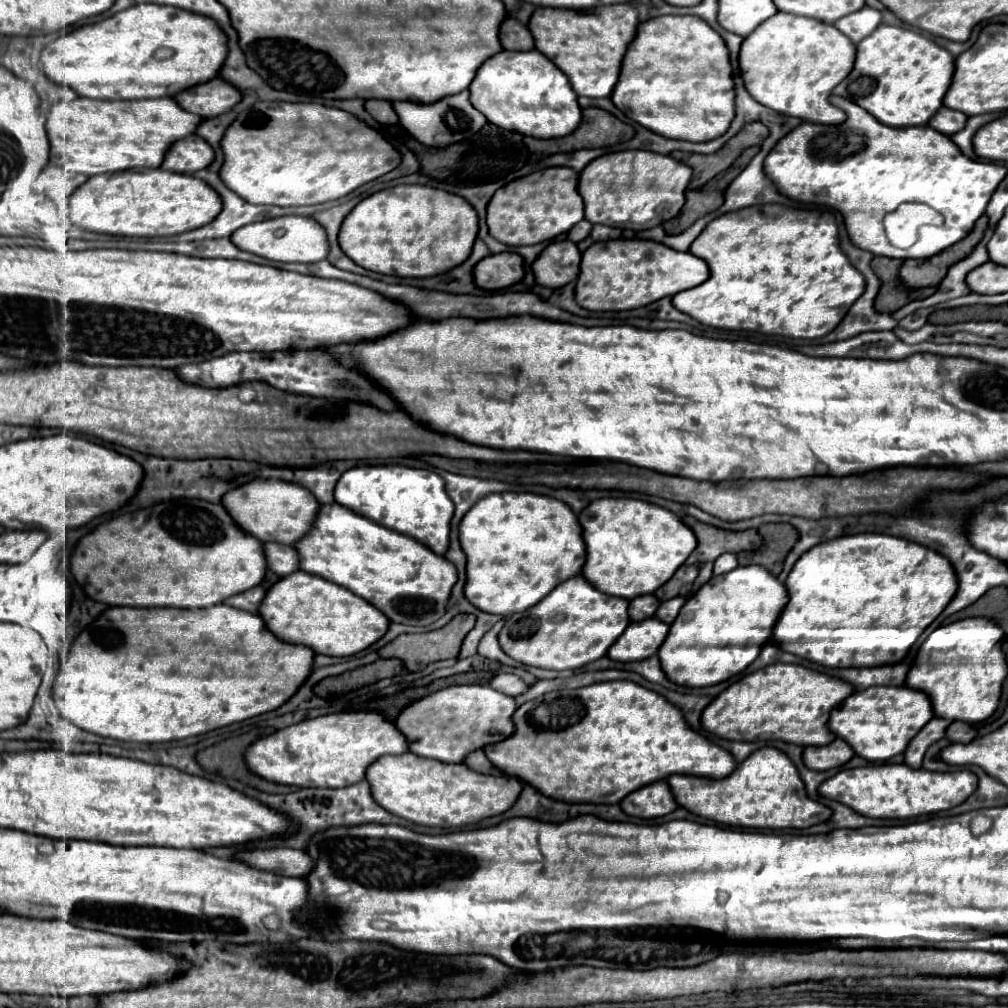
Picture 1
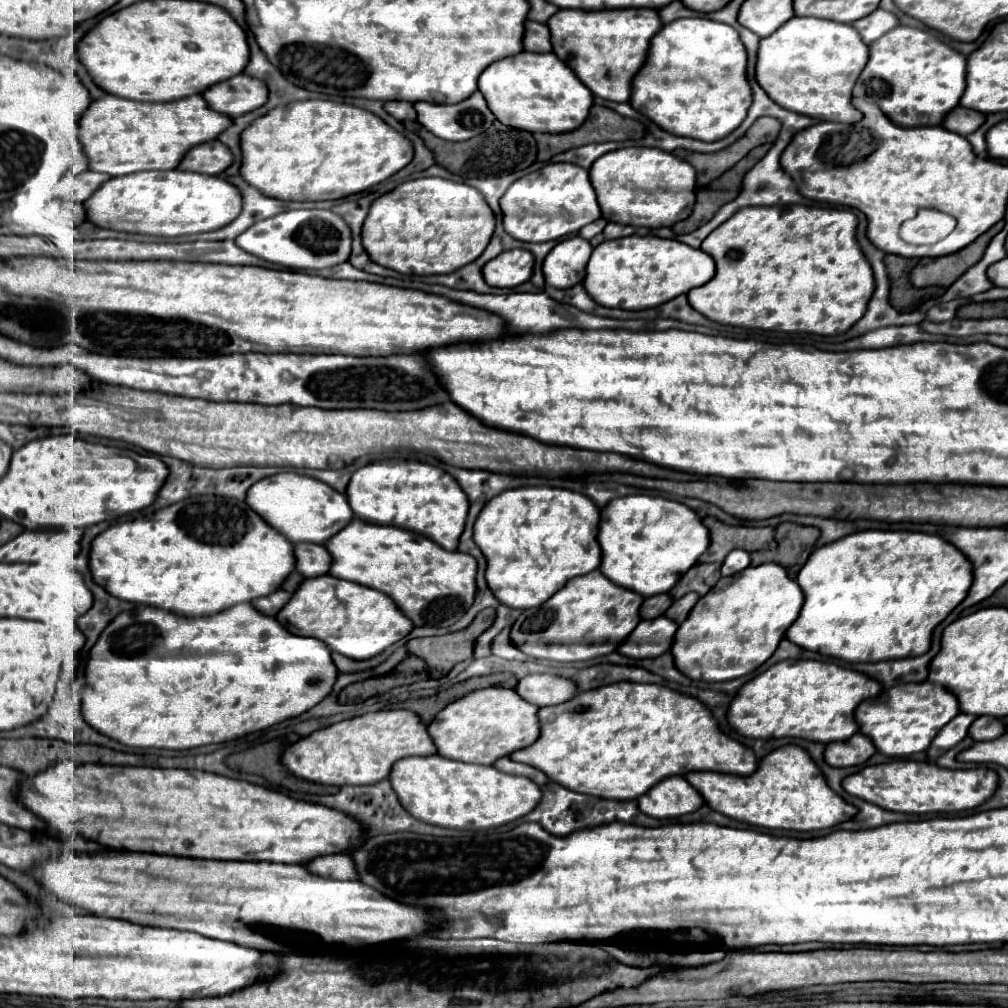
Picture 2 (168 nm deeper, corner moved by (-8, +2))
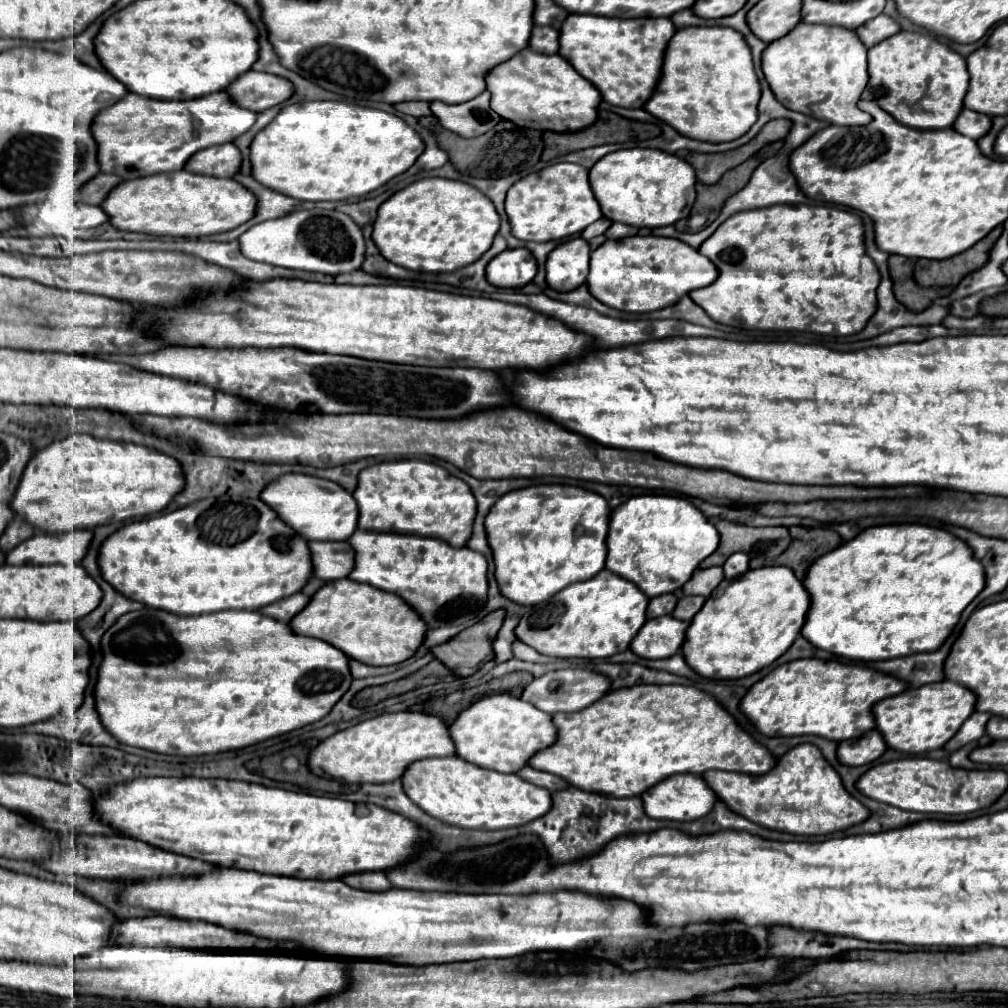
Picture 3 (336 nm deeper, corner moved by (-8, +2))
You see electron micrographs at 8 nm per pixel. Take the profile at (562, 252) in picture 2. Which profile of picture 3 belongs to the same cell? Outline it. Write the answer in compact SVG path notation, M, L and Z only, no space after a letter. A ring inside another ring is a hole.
M581 237L557 245L547 257L547 283L555 291L573 291L589 273L589 243Z

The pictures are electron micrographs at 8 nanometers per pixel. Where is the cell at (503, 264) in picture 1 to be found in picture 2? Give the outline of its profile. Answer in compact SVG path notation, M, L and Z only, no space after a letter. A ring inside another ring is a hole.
M525 249L503 251L483 267L483 277L491 287L517 287L533 275L533 255Z

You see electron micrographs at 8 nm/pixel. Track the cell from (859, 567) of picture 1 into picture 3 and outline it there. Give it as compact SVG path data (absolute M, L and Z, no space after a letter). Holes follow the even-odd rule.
M893 523L869 527L855 539L815 559L805 573L803 585L811 595L811 607L801 635L813 647L833 655L853 661L877 661L941 647L961 611L983 589L985 573L967 543L949 531L919 523Z

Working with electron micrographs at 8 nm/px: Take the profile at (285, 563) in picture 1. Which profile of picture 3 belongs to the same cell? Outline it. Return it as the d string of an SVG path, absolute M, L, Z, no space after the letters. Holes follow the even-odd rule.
M311 541L309 551L313 561L313 575L319 579L343 579L353 569L353 549L345 541Z

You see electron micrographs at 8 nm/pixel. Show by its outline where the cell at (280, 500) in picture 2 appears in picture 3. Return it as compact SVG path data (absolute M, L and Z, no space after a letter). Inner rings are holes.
M303 473L281 475L281 479L269 483L259 497L269 503L273 511L277 511L283 523L307 537L307 541L345 541L357 529L357 503L353 495L327 479L309 477Z

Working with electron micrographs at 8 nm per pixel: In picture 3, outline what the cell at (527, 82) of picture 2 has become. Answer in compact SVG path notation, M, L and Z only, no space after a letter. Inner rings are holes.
M527 47L509 61L493 67L485 77L485 83L491 93L493 111L519 127L541 131L581 131L597 119L601 93L595 85L577 75L561 55L541 55Z

